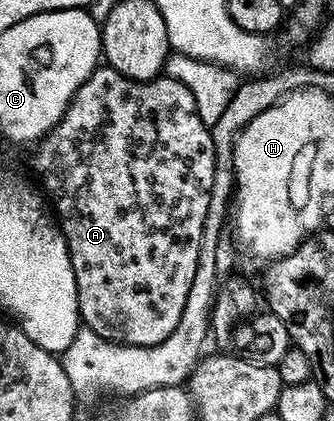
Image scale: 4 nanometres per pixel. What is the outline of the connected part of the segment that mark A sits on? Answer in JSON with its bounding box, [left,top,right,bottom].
[31,65,215,346]

